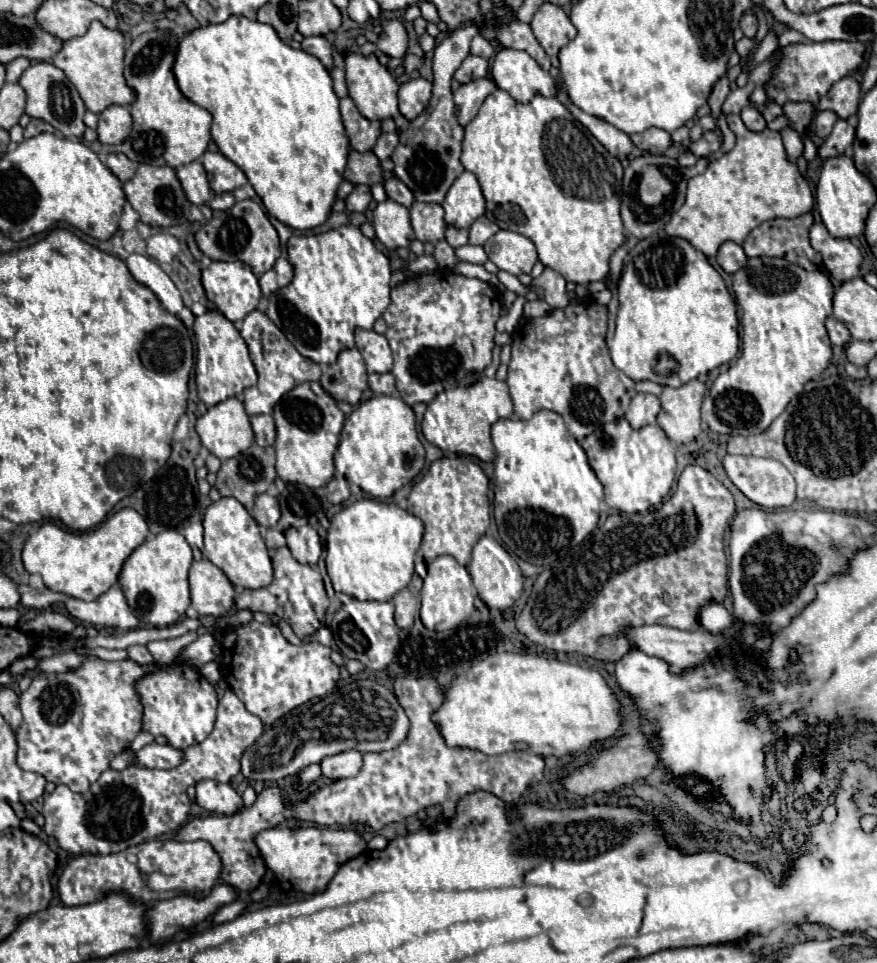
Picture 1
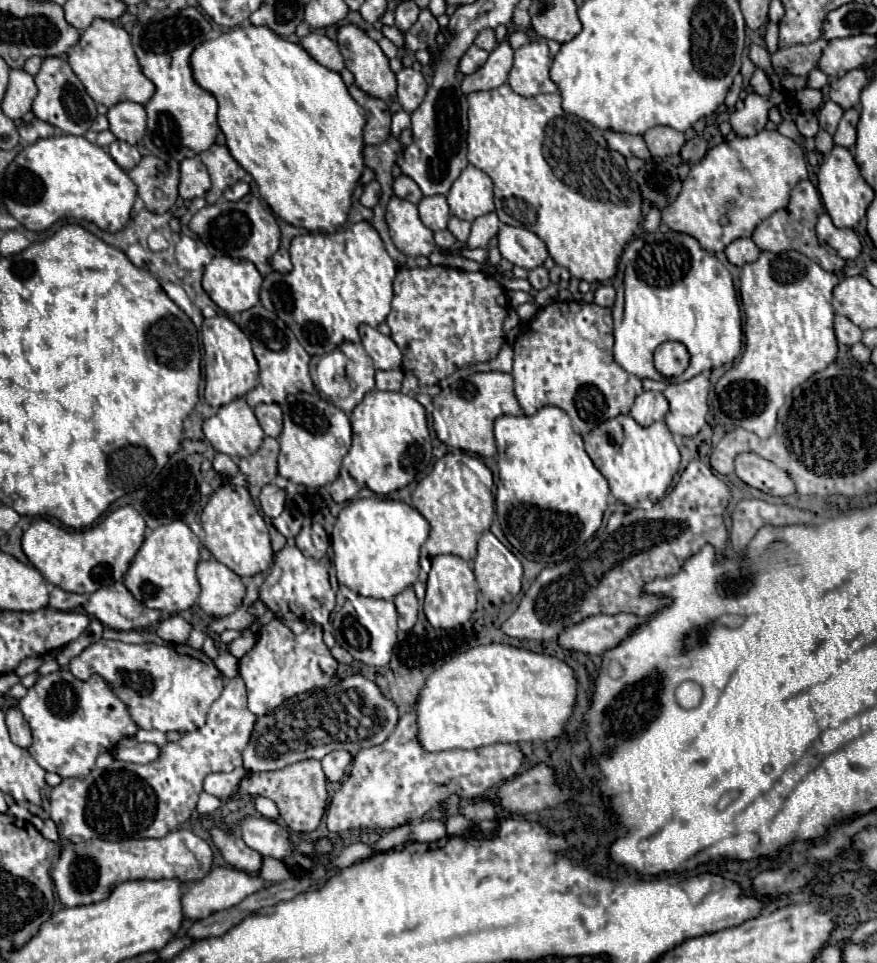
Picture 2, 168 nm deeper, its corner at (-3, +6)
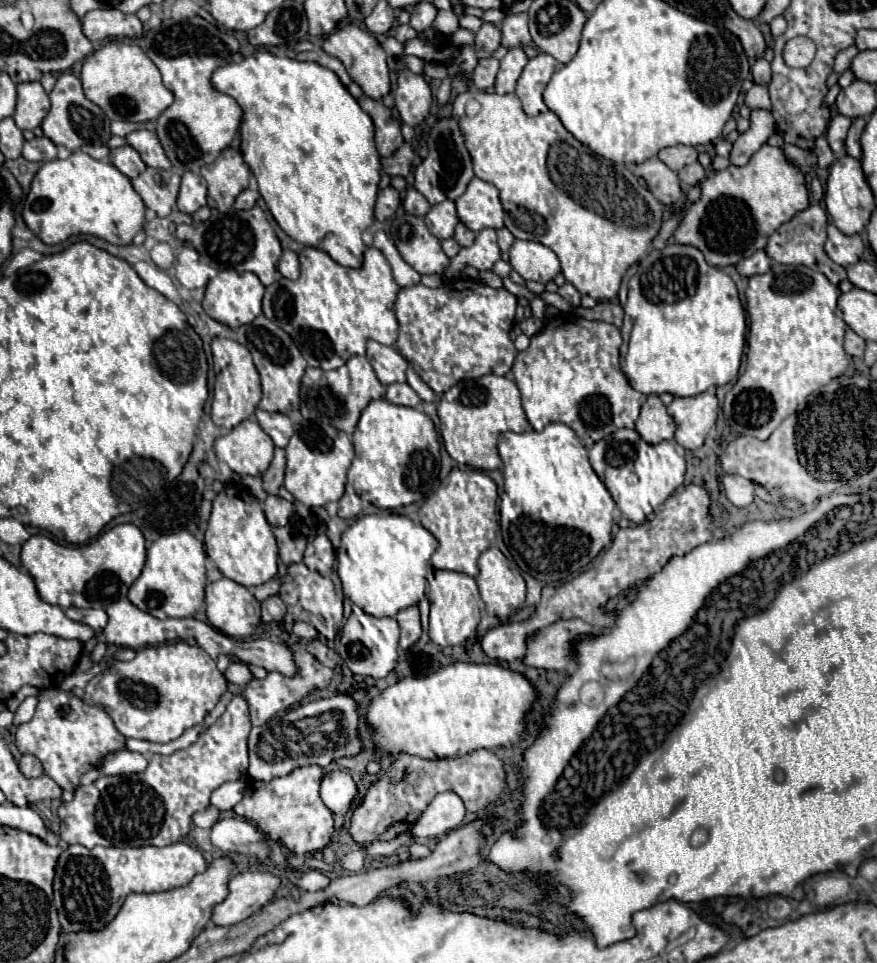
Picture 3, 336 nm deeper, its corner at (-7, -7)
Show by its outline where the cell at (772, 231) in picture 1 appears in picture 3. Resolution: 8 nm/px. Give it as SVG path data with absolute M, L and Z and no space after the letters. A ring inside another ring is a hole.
M811 203L807 209L799 211L789 223L785 223L783 227L779 227L767 241L767 247L765 247L765 253L775 261L775 263L781 263L781 265L805 265L813 271L819 271L823 273L831 283L839 283L843 279L847 279L847 271L833 263L827 253L823 251L823 243L827 239L827 233L825 233L825 227L827 227L827 213L825 209L819 205L819 203Z

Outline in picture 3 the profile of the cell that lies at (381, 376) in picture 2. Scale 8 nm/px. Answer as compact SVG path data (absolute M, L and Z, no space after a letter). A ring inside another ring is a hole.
M393 383L393 385L387 385L385 399L387 399L389 403L407 405L407 407L417 407L417 403L421 401L419 395L417 395L407 383Z

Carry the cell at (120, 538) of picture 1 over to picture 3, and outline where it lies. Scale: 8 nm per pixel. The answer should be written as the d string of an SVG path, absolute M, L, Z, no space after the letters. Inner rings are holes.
M115 525L87 545L59 545L45 535L33 535L21 549L21 563L33 575L39 595L59 607L99 607L125 599L145 565L145 537L131 525Z

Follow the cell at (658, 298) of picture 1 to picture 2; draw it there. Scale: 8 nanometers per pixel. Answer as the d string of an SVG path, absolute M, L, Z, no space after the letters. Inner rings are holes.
M673 230L651 232L643 240L631 240L625 246L621 262L625 264L625 316L621 330L613 333L613 358L623 370L639 376L641 380L663 380L663 376L655 372L653 352L659 344L667 340L685 344L691 356L685 374L673 378L673 382L691 380L695 374L719 368L723 364L731 364L735 360L743 346L742 316L737 292L729 270L715 256L707 254L707 250L703 250L699 242L695 242L695 238L691 238L689 234L675 236Z

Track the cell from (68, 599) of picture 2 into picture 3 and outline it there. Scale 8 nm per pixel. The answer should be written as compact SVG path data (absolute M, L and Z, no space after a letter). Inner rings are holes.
M67 607L63 609L65 615L77 623L89 625L93 631L101 631L103 623L107 623L107 613L103 609L79 609L79 607Z

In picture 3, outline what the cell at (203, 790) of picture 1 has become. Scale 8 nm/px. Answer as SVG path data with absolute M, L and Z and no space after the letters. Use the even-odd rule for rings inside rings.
M231 781L231 783L223 783L221 787L217 787L211 795L211 805L215 805L221 811L231 811L243 797L245 793L245 781Z

